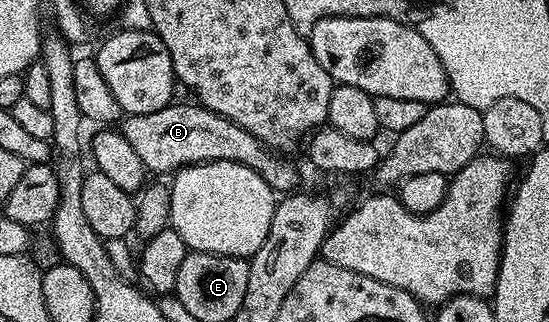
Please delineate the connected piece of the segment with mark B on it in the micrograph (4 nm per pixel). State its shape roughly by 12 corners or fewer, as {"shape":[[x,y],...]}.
{"shape":[[198,104],[126,115],[121,131],[152,175],[236,162],[273,191],[299,170]]}

